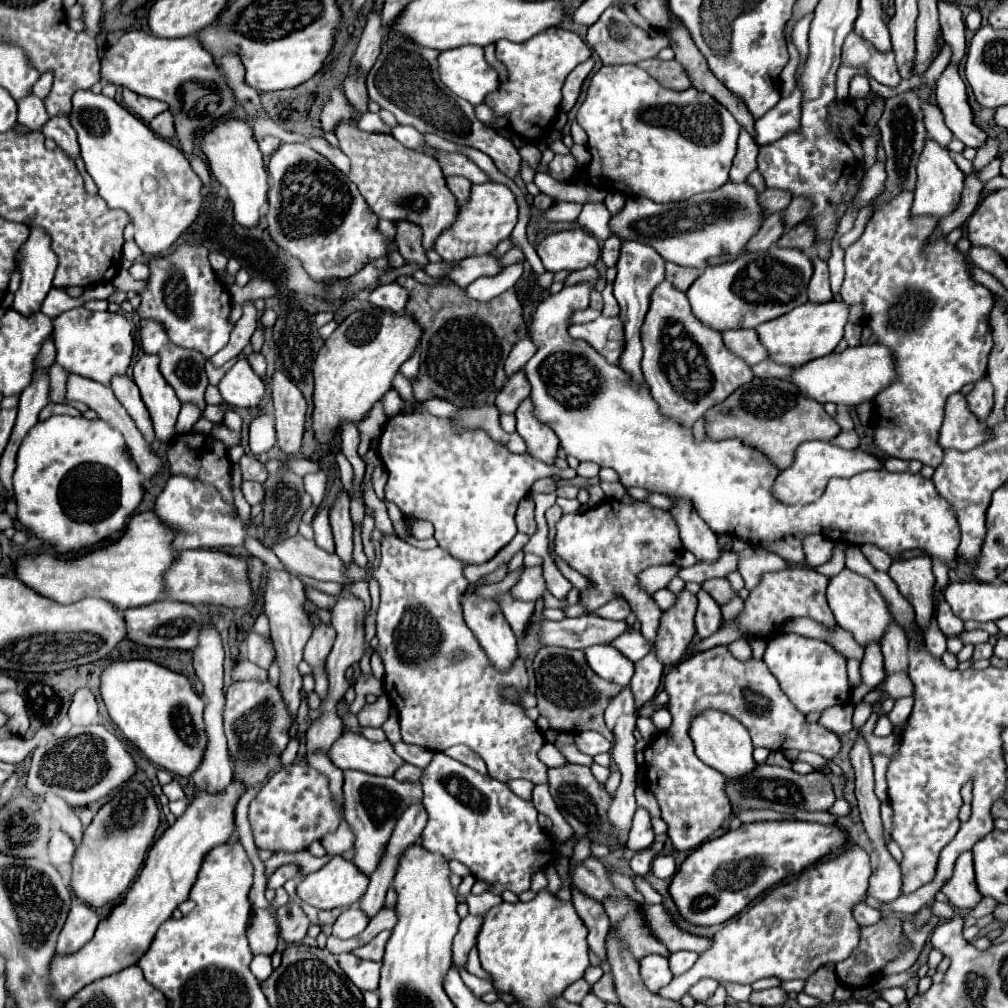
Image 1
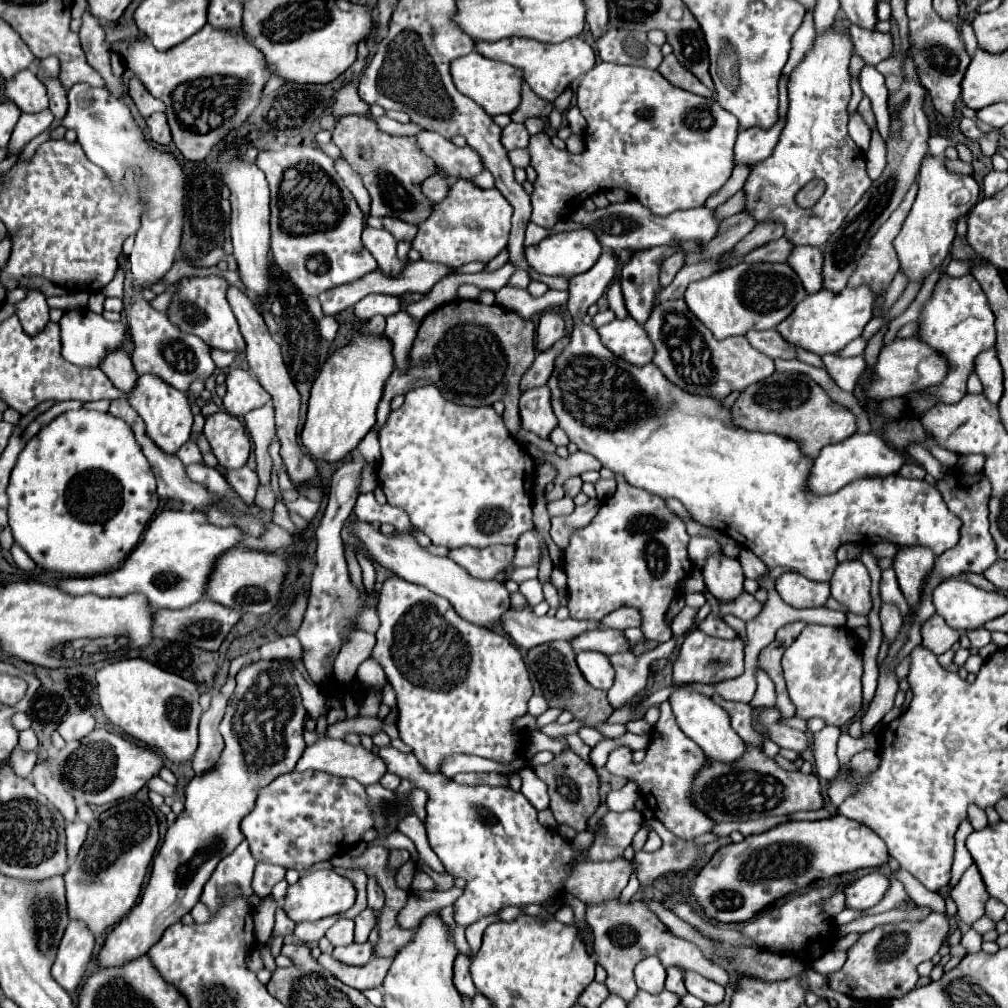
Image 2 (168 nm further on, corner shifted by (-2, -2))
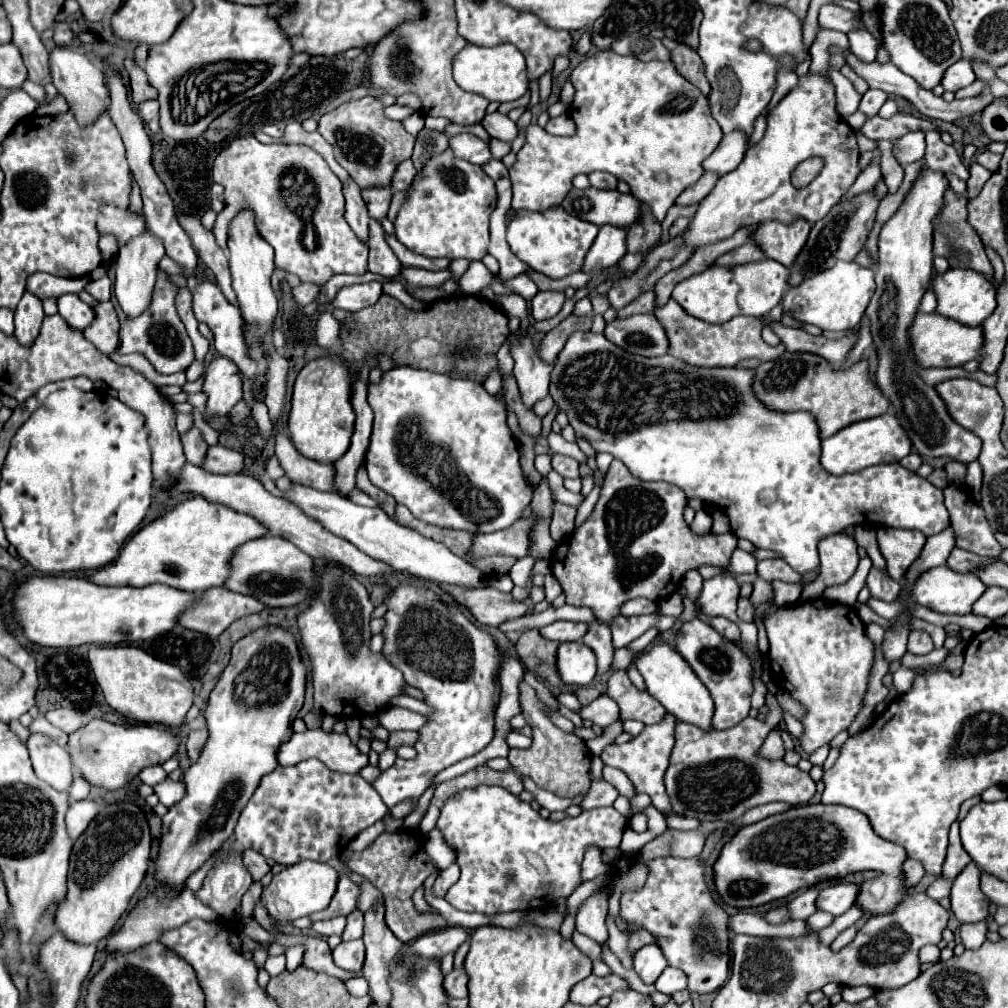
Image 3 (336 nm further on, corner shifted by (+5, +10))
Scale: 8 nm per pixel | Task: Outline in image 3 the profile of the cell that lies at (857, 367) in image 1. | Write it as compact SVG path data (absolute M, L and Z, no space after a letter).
M918 314L908 328L910 352L920 368L950 368L962 366L968 360L978 360L982 350L982 328L968 328L964 324L956 324L948 318L932 314Z

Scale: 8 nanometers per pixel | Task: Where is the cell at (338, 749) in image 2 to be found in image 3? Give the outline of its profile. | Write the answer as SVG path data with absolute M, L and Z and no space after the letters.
M322 728L294 734L278 752L282 766L292 766L308 758L316 758L328 768L348 774L358 774L368 764L368 756L352 744L348 734L324 732Z

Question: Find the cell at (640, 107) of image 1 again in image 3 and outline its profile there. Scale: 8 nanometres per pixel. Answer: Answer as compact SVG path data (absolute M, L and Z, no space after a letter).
M600 50L592 56L588 56L586 60L582 60L570 74L570 82L574 84L576 88L576 94L574 94L574 102L572 102L572 118L576 120L576 134L570 136L570 138L562 138L562 136L552 136L548 134L544 128L540 128L538 124L530 124L528 130L526 130L526 144L522 146L522 150L516 154L516 164L508 170L510 172L510 180L512 180L512 192L514 192L514 198L512 198L512 208L514 210L532 210L532 212L544 212L544 210L550 210L554 206L560 206L564 196L570 192L572 188L572 180L574 176L578 174L590 174L590 172L610 172L614 174L618 180L624 180L628 186L630 186L630 192L632 196L636 196L640 202L648 204L650 210L652 210L652 216L656 222L662 222L668 208L676 202L676 198L684 192L684 188L688 188L690 184L696 184L696 180L700 180L700 176L704 174L704 166L702 162L716 150L716 146L720 144L722 140L722 130L720 130L720 124L712 118L712 110L710 110L710 104L708 104L708 98L696 88L692 86L688 80L684 80L676 68L670 64L670 62L640 62L638 58L634 56L620 56L612 50Z

